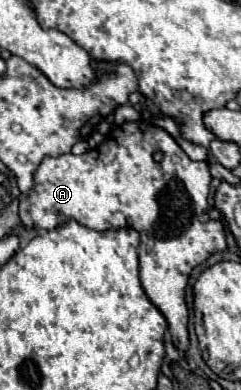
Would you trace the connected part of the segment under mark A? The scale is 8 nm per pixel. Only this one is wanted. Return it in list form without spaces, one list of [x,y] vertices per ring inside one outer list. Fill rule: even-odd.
[[[133,121],[123,123],[107,133],[107,139],[83,153],[83,155],[59,155],[59,157],[45,157],[37,171],[33,173],[33,189],[29,195],[21,195],[19,199],[19,217],[25,227],[41,227],[41,229],[55,229],[71,219],[79,225],[107,231],[107,229],[123,229],[133,227],[141,233],[141,247],[139,247],[139,263],[141,263],[141,287],[151,299],[151,303],[163,313],[169,325],[169,333],[177,339],[177,349],[185,355],[185,347],[189,347],[189,309],[185,303],[185,289],[189,283],[191,271],[207,261],[213,253],[225,251],[225,227],[221,221],[201,223],[199,215],[209,207],[209,185],[211,173],[207,163],[191,161],[185,151],[177,145],[177,141],[163,129],[153,127],[147,121]],[[161,149],[165,153],[161,163],[153,161],[153,153]]]

